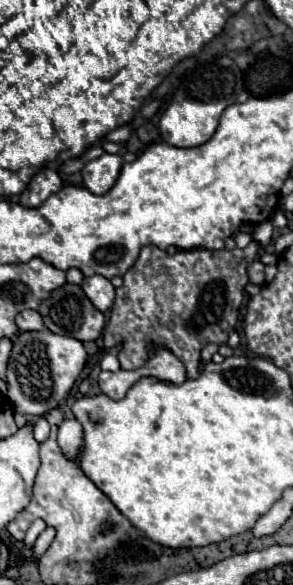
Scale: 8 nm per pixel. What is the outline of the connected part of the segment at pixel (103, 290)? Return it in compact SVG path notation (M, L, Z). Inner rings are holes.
M94 274L90 278L84 278L82 288L98 310L102 310L102 312L110 310L110 306L114 302L114 286L110 284L108 278L102 278L100 274Z

